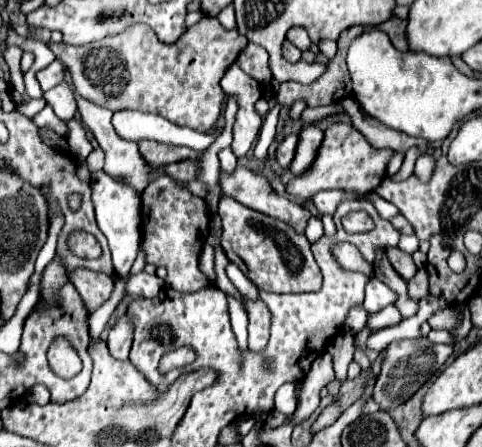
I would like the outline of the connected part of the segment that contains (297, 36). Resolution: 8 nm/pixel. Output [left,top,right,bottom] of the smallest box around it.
[287,26,311,50]

